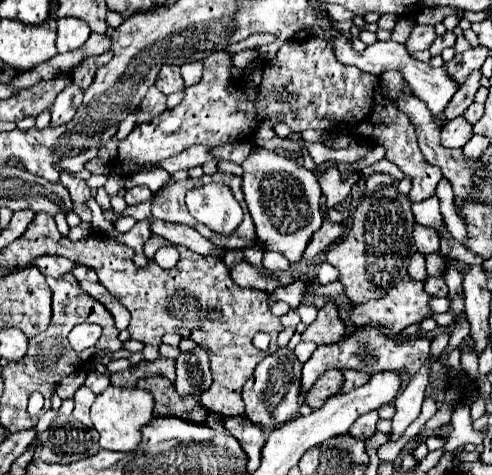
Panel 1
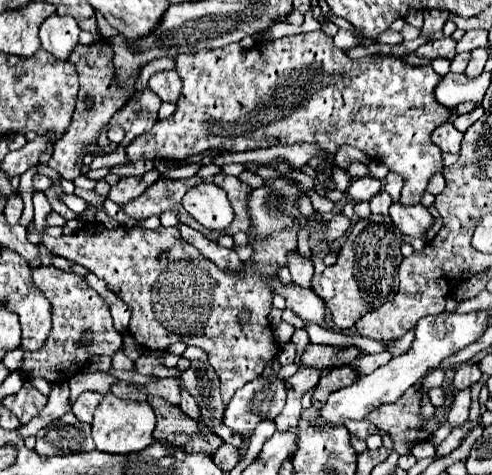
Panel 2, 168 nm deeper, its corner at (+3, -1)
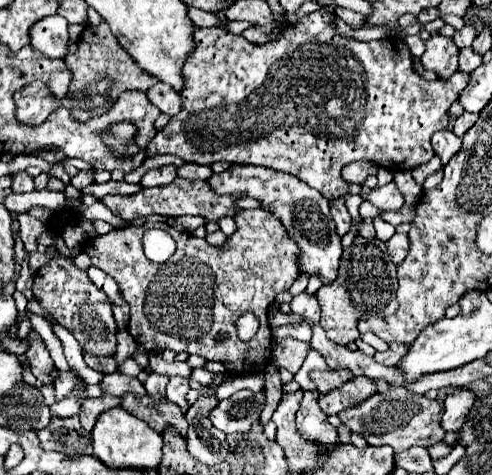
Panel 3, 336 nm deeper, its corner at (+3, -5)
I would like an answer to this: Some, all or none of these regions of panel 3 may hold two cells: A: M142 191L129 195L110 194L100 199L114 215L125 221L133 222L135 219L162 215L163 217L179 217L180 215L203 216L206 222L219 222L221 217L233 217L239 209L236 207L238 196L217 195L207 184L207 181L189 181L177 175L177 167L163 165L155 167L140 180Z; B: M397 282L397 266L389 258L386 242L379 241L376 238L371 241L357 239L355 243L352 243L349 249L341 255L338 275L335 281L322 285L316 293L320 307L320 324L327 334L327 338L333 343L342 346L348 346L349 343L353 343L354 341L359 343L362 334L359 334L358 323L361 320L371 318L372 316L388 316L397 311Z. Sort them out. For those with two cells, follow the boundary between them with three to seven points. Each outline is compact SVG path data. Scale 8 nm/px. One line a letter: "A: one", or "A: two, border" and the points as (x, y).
A: two, border (178, 176), (166, 184), (142, 188)
B: one

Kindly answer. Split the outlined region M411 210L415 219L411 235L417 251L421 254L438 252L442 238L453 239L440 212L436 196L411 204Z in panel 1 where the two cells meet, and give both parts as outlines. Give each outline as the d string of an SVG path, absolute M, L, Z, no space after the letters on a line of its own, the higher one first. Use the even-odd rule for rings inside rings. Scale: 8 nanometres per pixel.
M436 196L411 204L411 210L415 223L435 228L441 238L446 240L453 239L440 212L440 204Z
M414 223L411 235L414 238L417 251L421 254L429 255L439 251L439 243L442 238L439 237L438 231L435 228Z

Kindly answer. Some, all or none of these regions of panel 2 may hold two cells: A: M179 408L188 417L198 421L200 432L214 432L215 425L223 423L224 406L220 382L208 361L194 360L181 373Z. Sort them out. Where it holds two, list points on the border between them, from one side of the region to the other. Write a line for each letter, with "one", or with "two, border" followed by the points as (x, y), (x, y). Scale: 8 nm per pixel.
A: two, border (181, 387), (200, 408), (201, 418), (199, 421)

